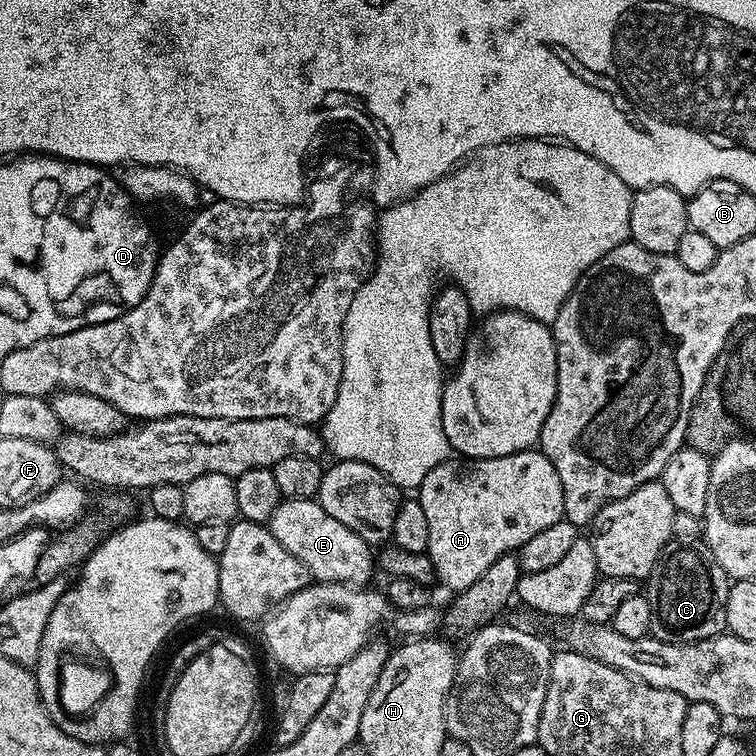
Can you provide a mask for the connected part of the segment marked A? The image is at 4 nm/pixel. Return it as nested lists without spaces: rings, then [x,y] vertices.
[[[539,450],[515,452],[502,458],[449,458],[443,460],[421,482],[418,499],[422,510],[426,510],[426,520],[430,525],[430,542],[428,556],[432,560],[432,571],[437,581],[441,580],[453,593],[463,592],[500,556],[515,553],[538,530],[546,530],[546,526],[554,526],[564,519],[564,491],[558,478],[558,470]]]

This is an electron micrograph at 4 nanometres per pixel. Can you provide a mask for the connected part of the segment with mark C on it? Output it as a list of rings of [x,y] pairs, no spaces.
[[[703,542],[673,543],[661,556],[648,586],[646,595],[652,604],[651,635],[657,640],[665,640],[671,644],[692,644],[695,640],[705,640],[711,636],[721,635],[725,631],[730,578],[724,573],[707,544]]]

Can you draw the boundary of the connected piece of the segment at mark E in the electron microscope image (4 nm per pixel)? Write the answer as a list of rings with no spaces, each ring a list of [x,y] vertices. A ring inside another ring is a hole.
[[[281,499],[278,510],[274,510],[272,519],[268,521],[266,527],[269,532],[274,534],[274,538],[278,538],[278,542],[287,552],[294,554],[294,558],[298,558],[304,563],[309,577],[313,581],[321,584],[350,584],[353,586],[364,586],[371,581],[368,579],[372,576],[372,568],[374,572],[373,545],[367,544],[362,537],[354,534],[354,530],[350,530],[350,526],[342,526],[342,522],[338,522],[338,518],[330,518],[330,514],[326,514],[326,510],[322,510],[322,506],[315,499]]]

